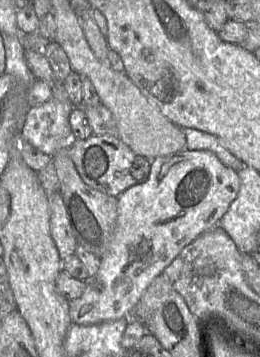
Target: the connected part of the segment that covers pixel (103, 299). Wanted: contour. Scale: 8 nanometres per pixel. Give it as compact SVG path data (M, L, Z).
M184 149L173 155L155 158L147 180L128 188L118 197L116 226L109 248L100 258L98 273L90 281L85 281L88 285L83 294L69 302L72 324L92 325L130 317L152 281L181 251L200 235L218 226L239 189L238 172L224 165L210 151Z

